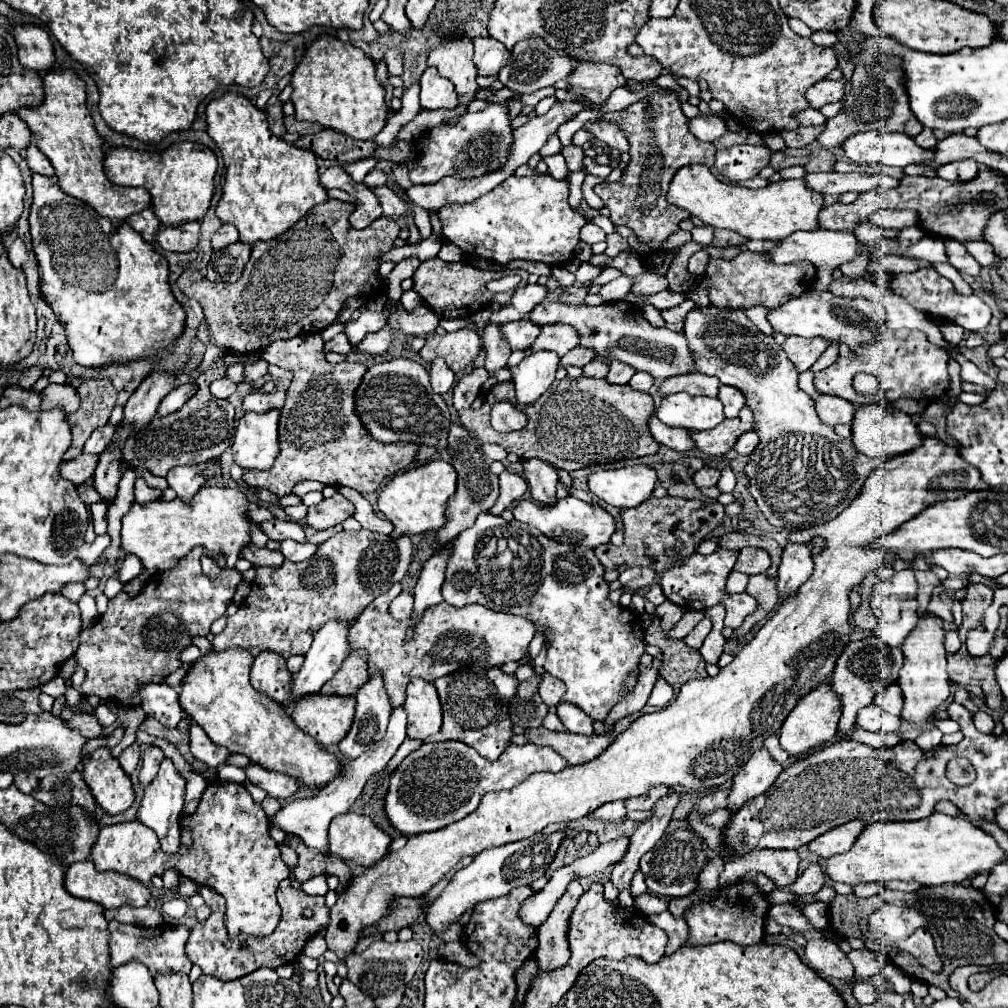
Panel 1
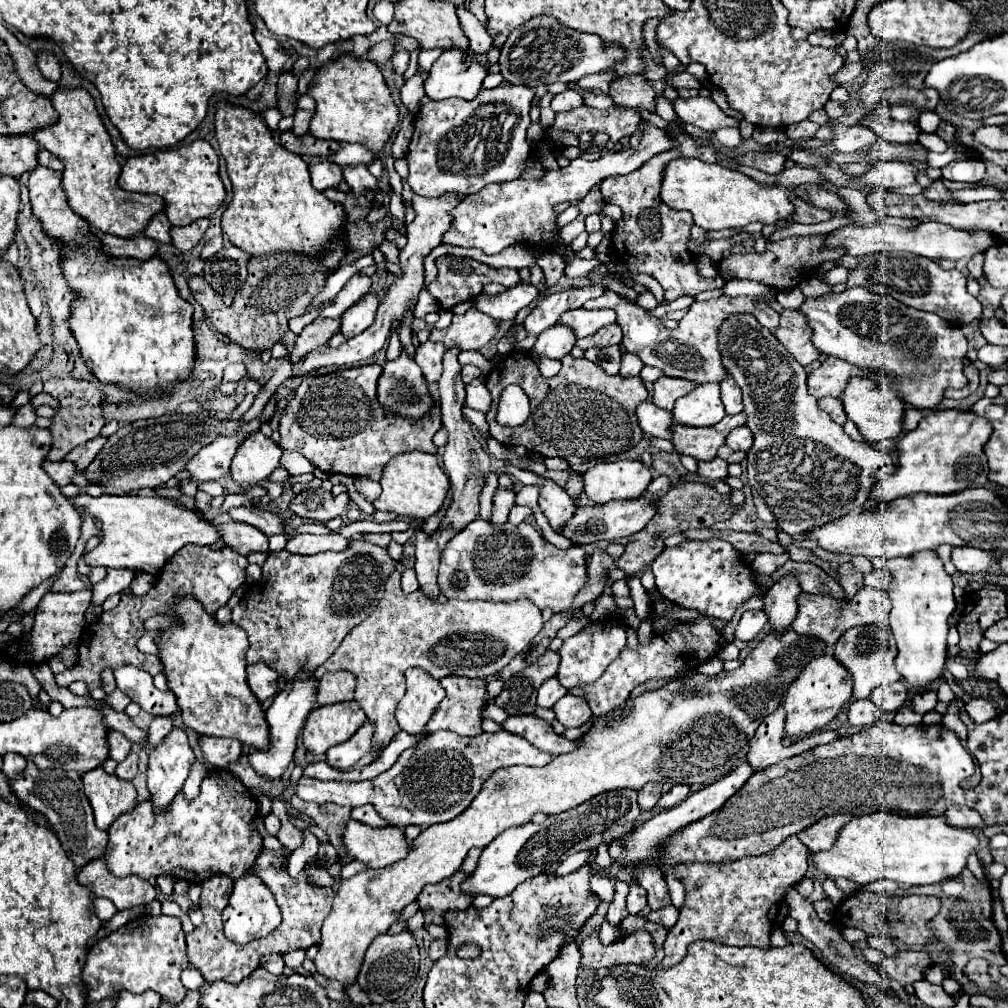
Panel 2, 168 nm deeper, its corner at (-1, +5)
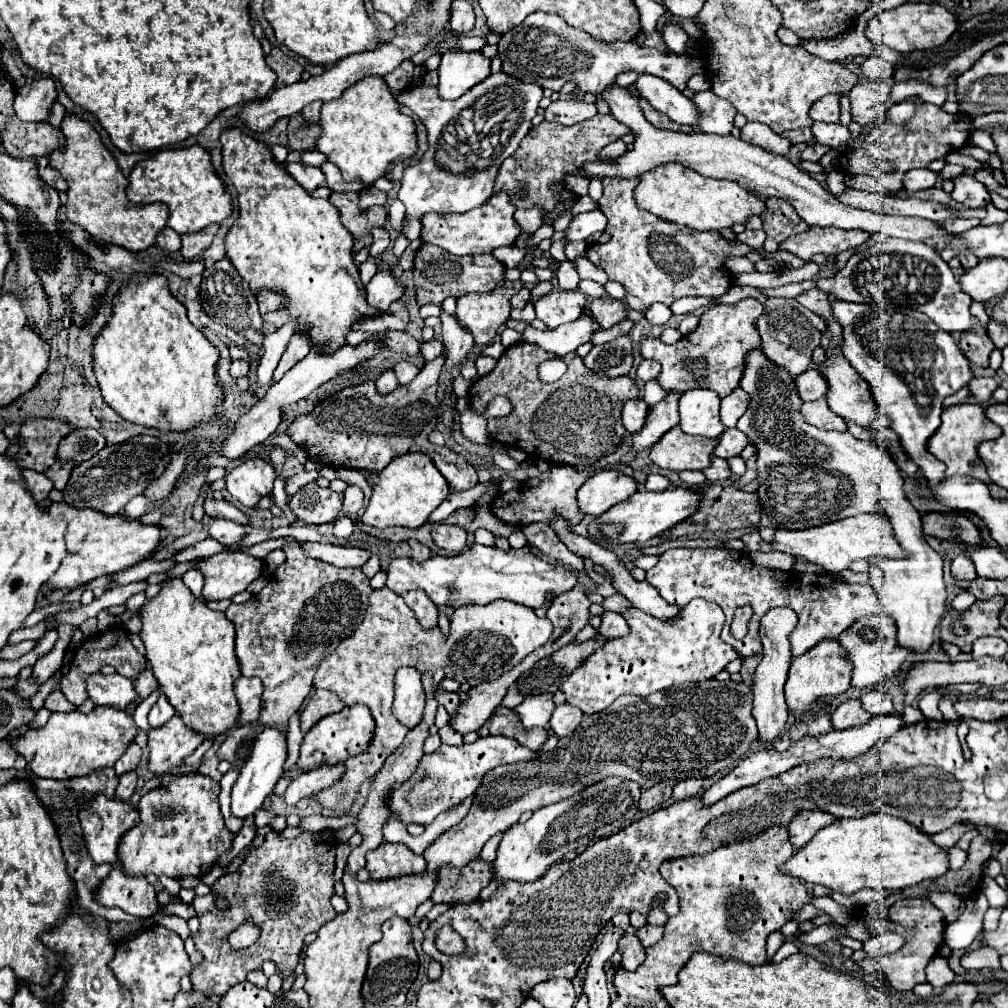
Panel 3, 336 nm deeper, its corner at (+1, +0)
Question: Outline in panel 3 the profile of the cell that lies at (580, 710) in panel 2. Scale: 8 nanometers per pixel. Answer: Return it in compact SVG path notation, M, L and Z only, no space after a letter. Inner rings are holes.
M565 702L565 704L559 704L559 706L555 708L549 726L551 726L551 730L561 738L561 736L571 734L571 732L579 726L581 718L583 718L583 712L581 712L577 706Z

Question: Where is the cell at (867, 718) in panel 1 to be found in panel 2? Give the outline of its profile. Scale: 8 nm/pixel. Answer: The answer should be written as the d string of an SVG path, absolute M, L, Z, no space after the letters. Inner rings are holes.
M859 699L851 701L849 705L849 725L855 727L871 727L881 719L883 711L871 701L871 699Z

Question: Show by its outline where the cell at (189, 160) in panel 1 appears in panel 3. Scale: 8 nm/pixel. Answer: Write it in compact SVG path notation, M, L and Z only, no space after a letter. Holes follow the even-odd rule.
M201 146L187 148L169 148L153 154L147 160L135 164L129 176L127 198L135 204L153 204L163 202L169 206L171 216L167 226L177 234L197 232L209 224L219 224L231 216L231 196L223 190L223 182L217 178L209 152Z

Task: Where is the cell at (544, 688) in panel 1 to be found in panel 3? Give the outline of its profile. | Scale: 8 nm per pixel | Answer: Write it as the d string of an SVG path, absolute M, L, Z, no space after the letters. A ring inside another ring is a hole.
M539 694L539 696L529 696L521 702L521 706L515 708L519 714L521 722L525 728L535 728L535 726L547 726L551 714L555 710L553 704L553 694Z

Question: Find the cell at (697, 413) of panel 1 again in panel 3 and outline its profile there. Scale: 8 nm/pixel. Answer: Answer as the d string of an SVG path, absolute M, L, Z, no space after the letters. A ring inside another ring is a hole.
M693 388L681 394L679 398L679 414L681 414L681 430L685 434L697 434L705 438L721 436L725 426L719 420L719 394Z

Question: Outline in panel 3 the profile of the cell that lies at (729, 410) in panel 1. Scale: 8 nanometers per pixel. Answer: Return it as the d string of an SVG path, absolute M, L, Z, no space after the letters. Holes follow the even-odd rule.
M741 388L733 390L729 396L721 398L721 422L727 428L735 428L737 420L745 414L747 406L749 406L749 396Z

